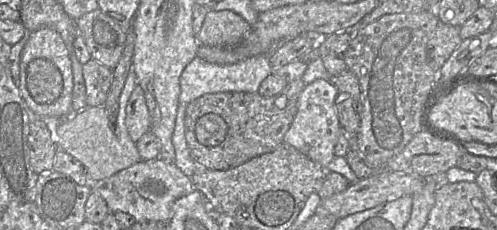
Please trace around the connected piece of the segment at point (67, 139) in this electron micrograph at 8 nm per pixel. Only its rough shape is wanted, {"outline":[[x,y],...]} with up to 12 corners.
{"outline":[[131,70],[114,125],[106,107],[86,107],[53,127],[57,150],[91,182],[141,161],[125,124],[136,86]]}

